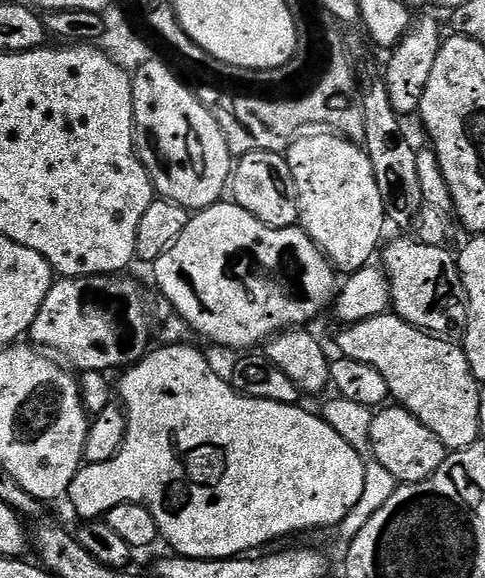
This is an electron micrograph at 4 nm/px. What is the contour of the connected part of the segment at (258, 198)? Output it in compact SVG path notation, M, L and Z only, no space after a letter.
M258 151L239 156L230 180L230 195L237 205L246 209L246 213L258 217L258 221L268 227L295 227L299 224L298 189L283 154Z

